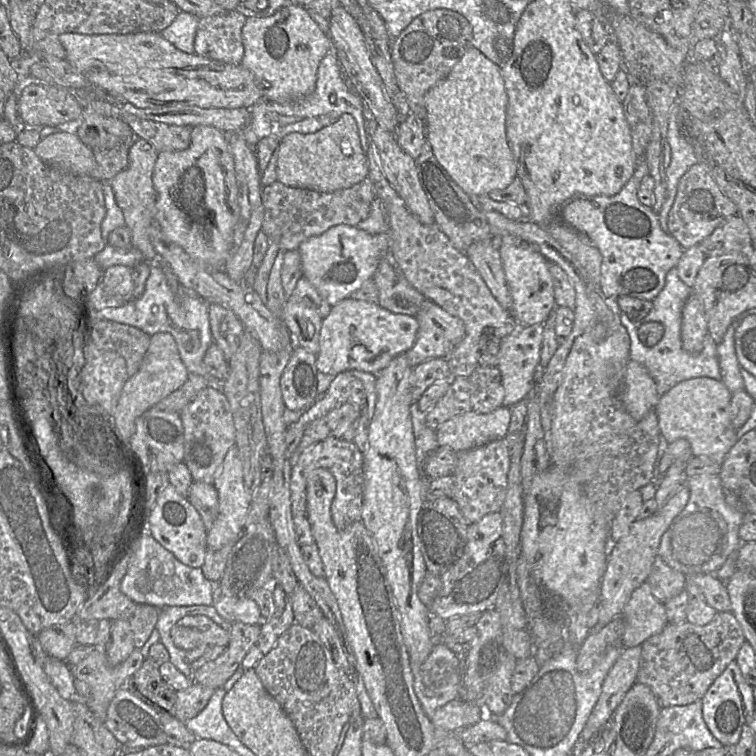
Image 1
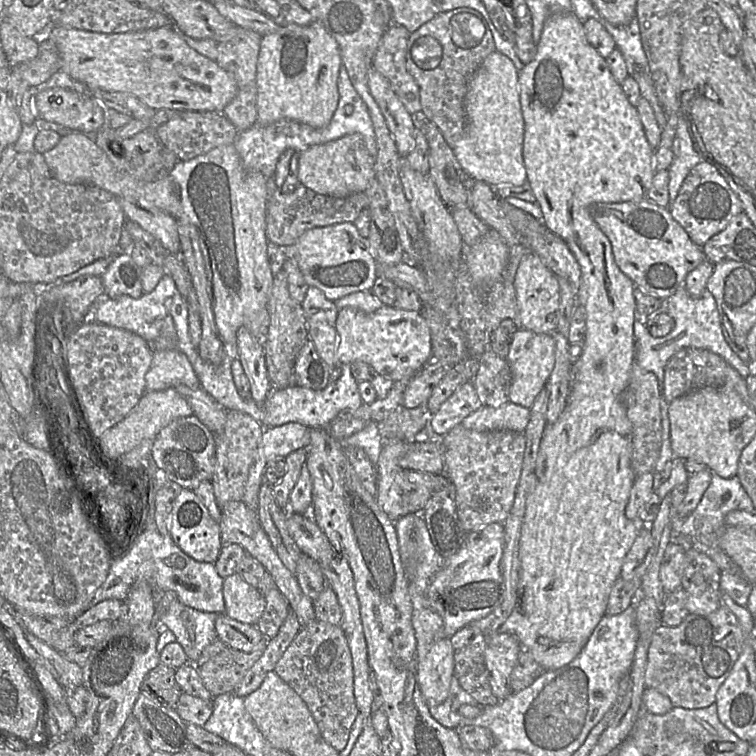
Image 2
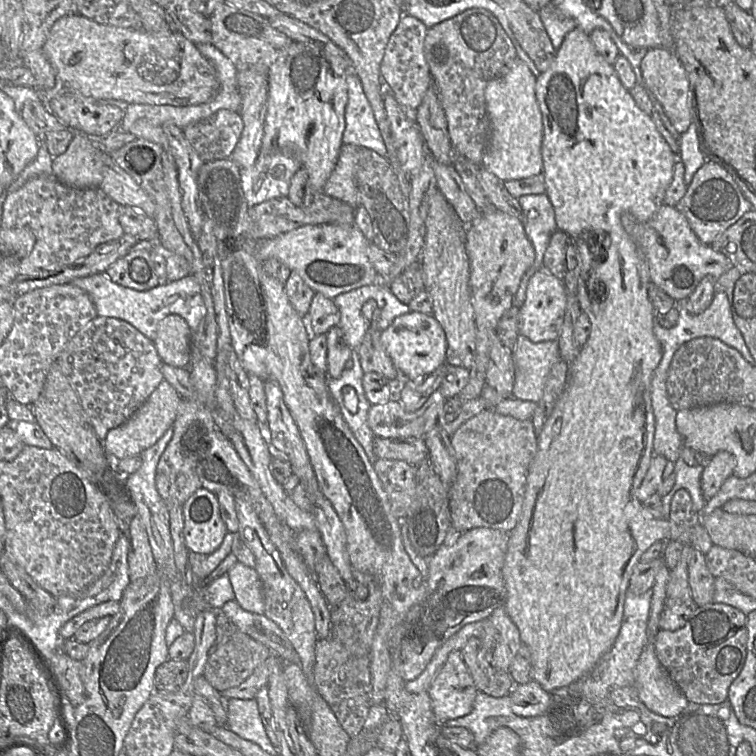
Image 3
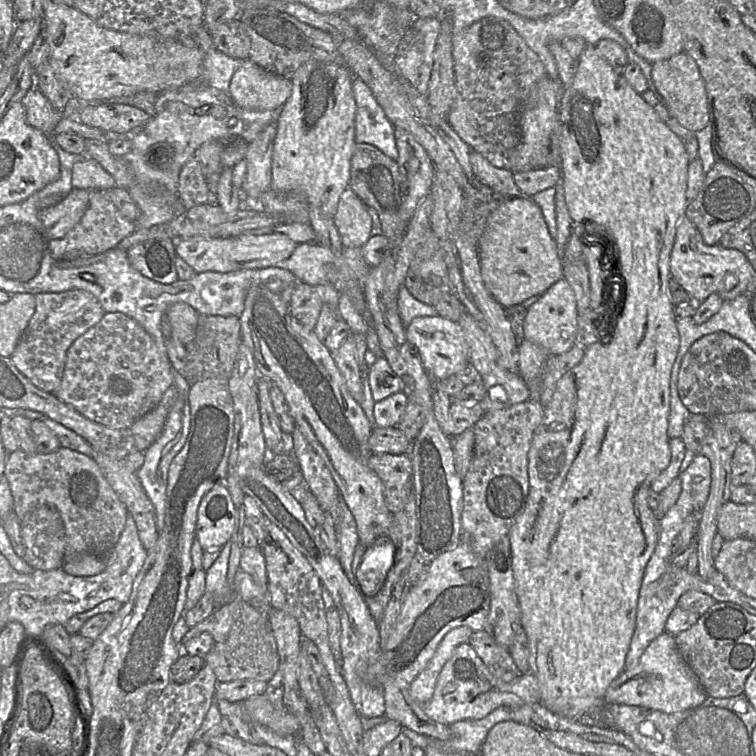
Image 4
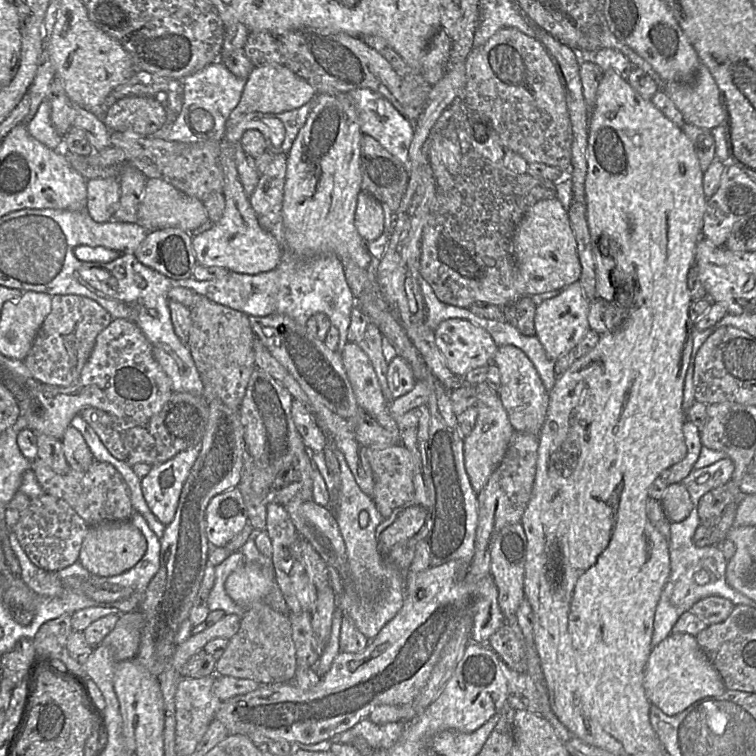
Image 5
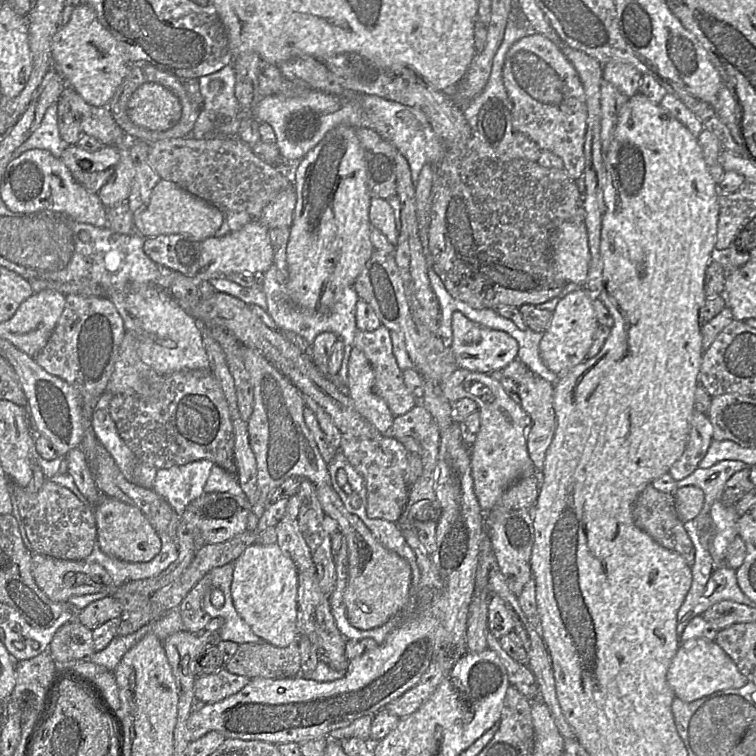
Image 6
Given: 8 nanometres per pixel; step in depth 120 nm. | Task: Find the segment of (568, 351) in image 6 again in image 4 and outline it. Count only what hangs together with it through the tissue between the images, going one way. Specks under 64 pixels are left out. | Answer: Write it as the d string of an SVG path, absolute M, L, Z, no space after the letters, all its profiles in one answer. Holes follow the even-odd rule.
M560 279L527 309L523 323L523 340L538 344L550 356L561 355L577 345L577 329L578 314L574 291L565 279Z

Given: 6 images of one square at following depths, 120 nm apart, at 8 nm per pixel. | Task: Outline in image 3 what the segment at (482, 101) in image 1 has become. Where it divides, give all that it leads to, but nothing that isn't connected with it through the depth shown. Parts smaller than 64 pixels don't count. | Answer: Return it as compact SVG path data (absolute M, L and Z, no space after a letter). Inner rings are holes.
M516 58L500 77L488 82L485 101L491 135L480 164L503 181L529 178L542 173L542 114L536 98L537 76Z

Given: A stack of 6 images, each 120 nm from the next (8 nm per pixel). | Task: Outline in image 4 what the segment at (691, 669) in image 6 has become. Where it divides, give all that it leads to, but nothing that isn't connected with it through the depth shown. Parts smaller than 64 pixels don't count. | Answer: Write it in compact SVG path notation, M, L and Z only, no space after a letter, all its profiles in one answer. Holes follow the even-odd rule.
M663 632L649 644L634 668L623 671L619 677L610 683L605 691L603 704L600 708L608 704L638 705L670 714L698 706L707 697L708 695L696 675L679 654L674 635Z

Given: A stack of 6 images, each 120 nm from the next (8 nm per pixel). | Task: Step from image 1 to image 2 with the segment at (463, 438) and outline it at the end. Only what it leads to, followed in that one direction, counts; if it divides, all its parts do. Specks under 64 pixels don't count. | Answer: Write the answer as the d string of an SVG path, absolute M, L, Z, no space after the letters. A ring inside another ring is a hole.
M507 401L498 407L482 405L465 417L461 425L475 431L510 430L524 432L530 419L530 408Z

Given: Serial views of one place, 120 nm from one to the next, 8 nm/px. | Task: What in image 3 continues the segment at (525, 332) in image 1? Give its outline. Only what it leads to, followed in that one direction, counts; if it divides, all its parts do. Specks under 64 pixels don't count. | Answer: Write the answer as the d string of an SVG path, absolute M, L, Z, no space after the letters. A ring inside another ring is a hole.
M520 334L512 352L515 363L512 397L538 403L550 369L561 359L558 342L533 342Z

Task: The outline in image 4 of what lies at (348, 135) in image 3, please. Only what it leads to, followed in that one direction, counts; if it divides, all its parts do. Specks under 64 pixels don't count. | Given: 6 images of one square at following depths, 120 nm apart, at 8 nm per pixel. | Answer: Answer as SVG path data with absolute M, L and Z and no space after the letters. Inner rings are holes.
M354 78L352 91L356 103L356 144L371 144L389 158L397 160L399 152L395 141L395 126L387 118L370 88L363 81Z

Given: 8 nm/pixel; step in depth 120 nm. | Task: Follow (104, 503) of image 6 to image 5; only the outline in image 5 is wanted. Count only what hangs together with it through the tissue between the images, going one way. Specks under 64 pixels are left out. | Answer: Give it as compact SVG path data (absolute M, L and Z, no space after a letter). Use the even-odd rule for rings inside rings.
M130 520L104 522L89 526L83 540L78 562L93 575L108 577L136 565L147 550L147 542L141 531Z

